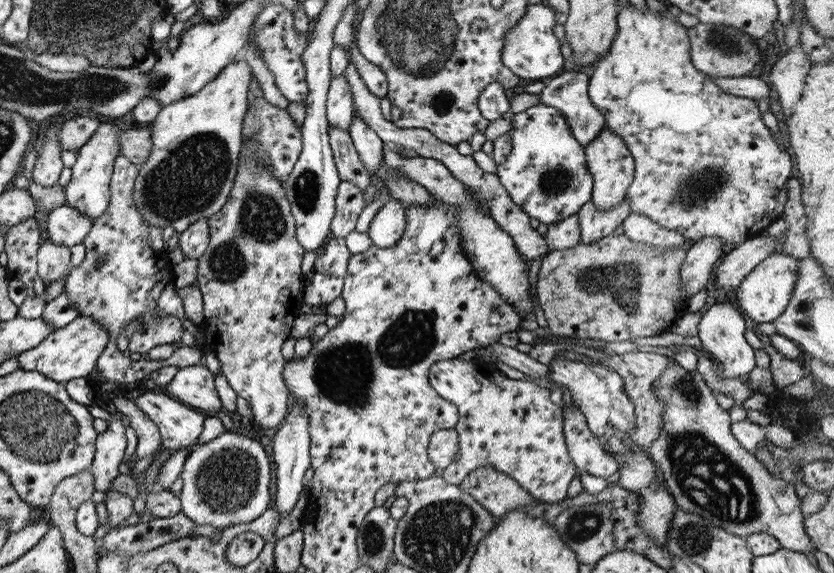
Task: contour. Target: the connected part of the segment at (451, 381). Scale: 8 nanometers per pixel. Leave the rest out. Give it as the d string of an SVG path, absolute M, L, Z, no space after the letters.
M459 357L433 363L428 370L428 381L439 396L452 402L458 410L454 430L458 436L459 457L454 457L441 472L437 472L447 484L458 485L474 468L489 465L512 478L523 490L544 504L561 502L567 497L568 484L577 470L564 441L562 407L550 401L549 389L533 380L505 377L492 368L484 370Z

